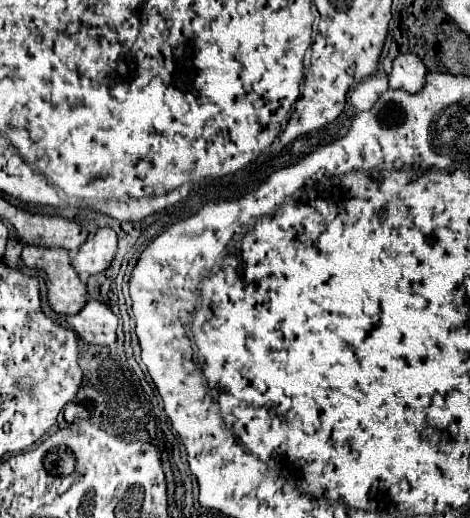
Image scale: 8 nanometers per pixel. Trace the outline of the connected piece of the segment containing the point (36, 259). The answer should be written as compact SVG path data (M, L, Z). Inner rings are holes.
M25 246L21 260L47 276L47 300L57 314L75 314L87 302L87 288L75 274L67 250Z

